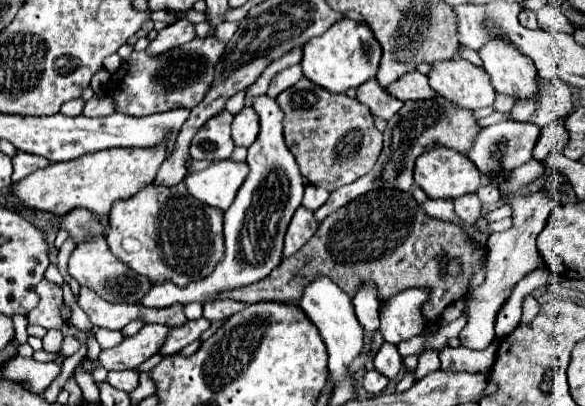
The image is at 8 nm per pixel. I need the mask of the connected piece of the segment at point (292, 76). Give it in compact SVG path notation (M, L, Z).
M292 65L292 67L280 71L280 73L274 75L274 79L270 81L270 87L268 87L266 95L272 97L272 99L276 99L284 89L288 89L290 85L294 85L300 77L302 77L302 69L300 69L300 65Z

